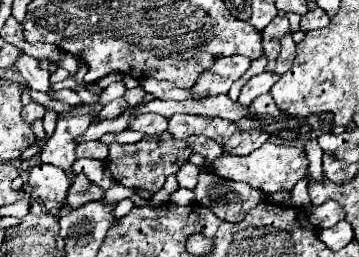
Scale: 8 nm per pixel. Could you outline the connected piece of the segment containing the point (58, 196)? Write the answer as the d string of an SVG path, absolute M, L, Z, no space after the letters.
M36 165L28 173L28 185L34 193L34 197L50 211L64 203L66 191L70 187L68 175L60 171L60 167L52 165Z

